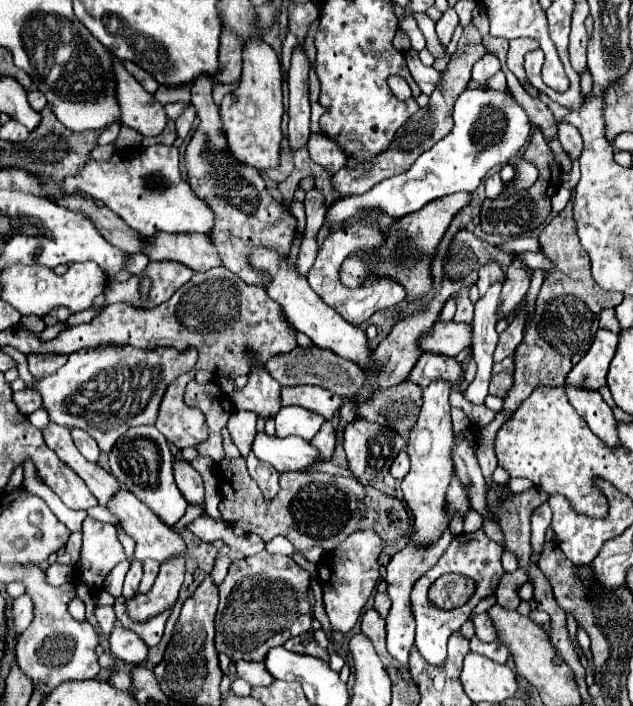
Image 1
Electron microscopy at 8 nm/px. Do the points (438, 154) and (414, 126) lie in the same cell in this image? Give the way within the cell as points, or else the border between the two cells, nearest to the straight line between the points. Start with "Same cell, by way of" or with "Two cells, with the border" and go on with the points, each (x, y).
Two cells, with the border (402, 173), (415, 163), (416, 158), (419, 158), (421, 153), (431, 149), (433, 145), (436, 145), (453, 130), (454, 119), (452, 114)

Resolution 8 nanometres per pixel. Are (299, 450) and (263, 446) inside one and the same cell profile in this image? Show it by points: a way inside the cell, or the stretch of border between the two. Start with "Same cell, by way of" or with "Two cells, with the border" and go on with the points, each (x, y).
Same cell, by way of (281, 450)

